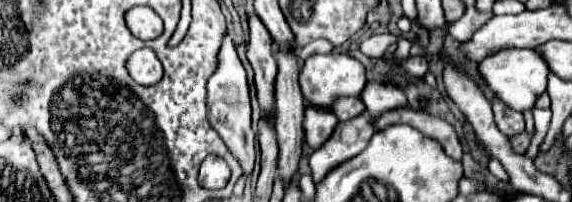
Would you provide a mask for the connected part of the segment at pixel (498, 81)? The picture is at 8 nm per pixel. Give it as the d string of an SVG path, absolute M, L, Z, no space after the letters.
M536 48L500 50L498 54L486 58L480 64L480 72L486 78L486 82L490 84L492 92L496 96L500 96L510 108L520 110L520 112L528 110L528 108L534 108L534 102L538 100L538 96L546 90L548 76L550 76L550 68L548 68L546 60L542 58L542 54Z

